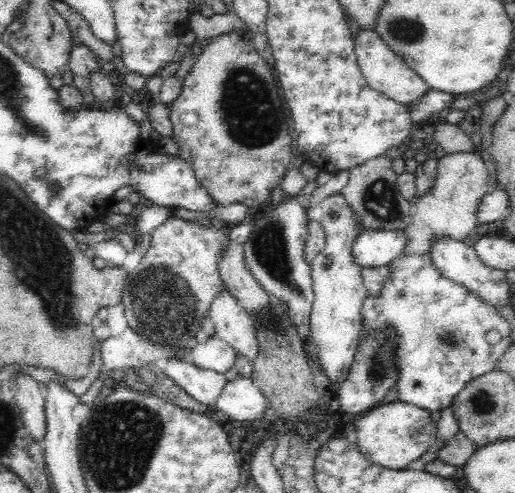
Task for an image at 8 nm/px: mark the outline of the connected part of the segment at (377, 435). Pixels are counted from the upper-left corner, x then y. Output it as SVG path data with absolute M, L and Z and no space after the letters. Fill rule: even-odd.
M396 400L363 413L355 422L355 437L362 456L380 467L404 471L420 460L436 442L437 423L432 421L428 410Z

